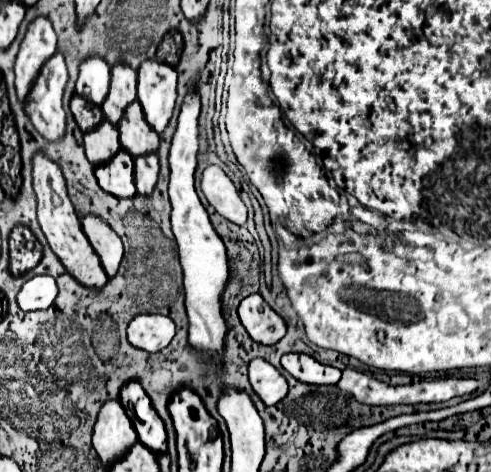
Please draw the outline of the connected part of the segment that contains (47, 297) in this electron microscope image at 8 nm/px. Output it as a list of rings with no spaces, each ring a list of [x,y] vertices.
[[[37,275],[21,287],[17,295],[17,303],[23,311],[39,311],[51,307],[57,293],[59,289],[51,275]]]

